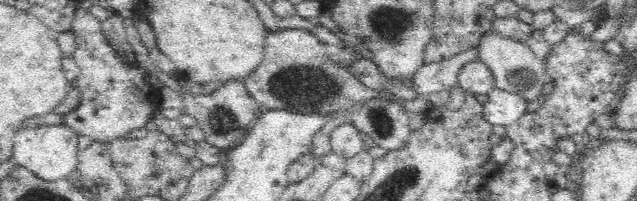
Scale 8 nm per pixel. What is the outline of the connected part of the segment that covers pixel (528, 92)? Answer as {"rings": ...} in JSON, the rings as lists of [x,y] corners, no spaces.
{"rings":[[[494,29],[487,31],[483,37],[481,37],[479,43],[477,44],[478,60],[485,63],[489,70],[493,73],[496,88],[502,91],[507,91],[521,96],[529,102],[535,102],[539,99],[543,86],[549,82],[549,78],[546,75],[546,65],[535,56],[535,53],[525,44],[525,42],[517,41],[512,37],[507,37],[506,35],[501,35],[498,31]]]}

